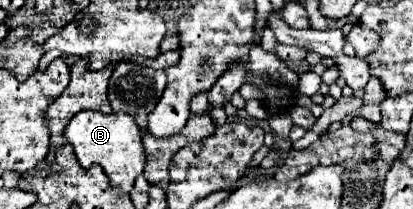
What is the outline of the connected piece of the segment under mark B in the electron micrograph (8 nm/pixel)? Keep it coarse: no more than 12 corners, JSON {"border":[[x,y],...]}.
{"border":[[78,112],[64,136],[80,166],[100,164],[130,192],[144,170],[142,132],[126,112]]}

